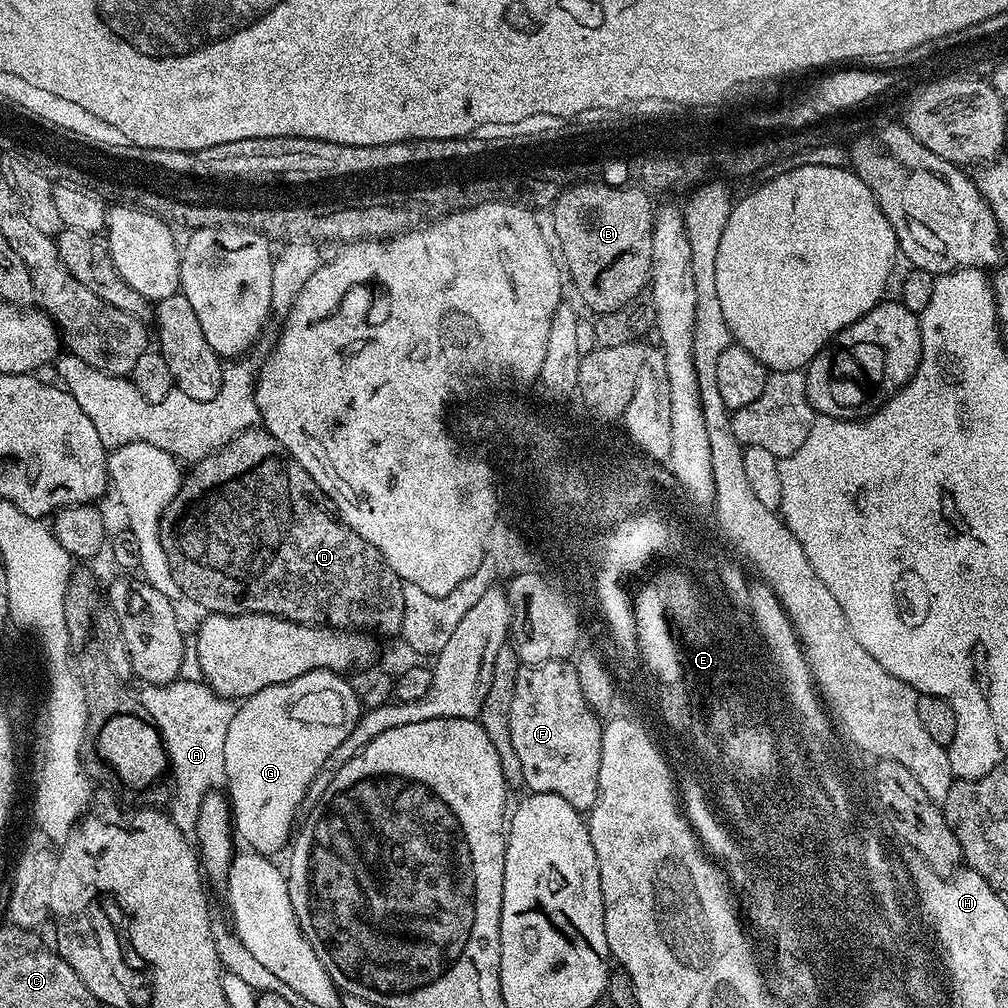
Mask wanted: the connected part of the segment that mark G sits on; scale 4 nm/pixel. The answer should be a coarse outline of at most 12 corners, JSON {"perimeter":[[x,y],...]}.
{"perimeter":[[319,668],[266,686],[226,730],[237,837],[287,845],[357,689]]}

